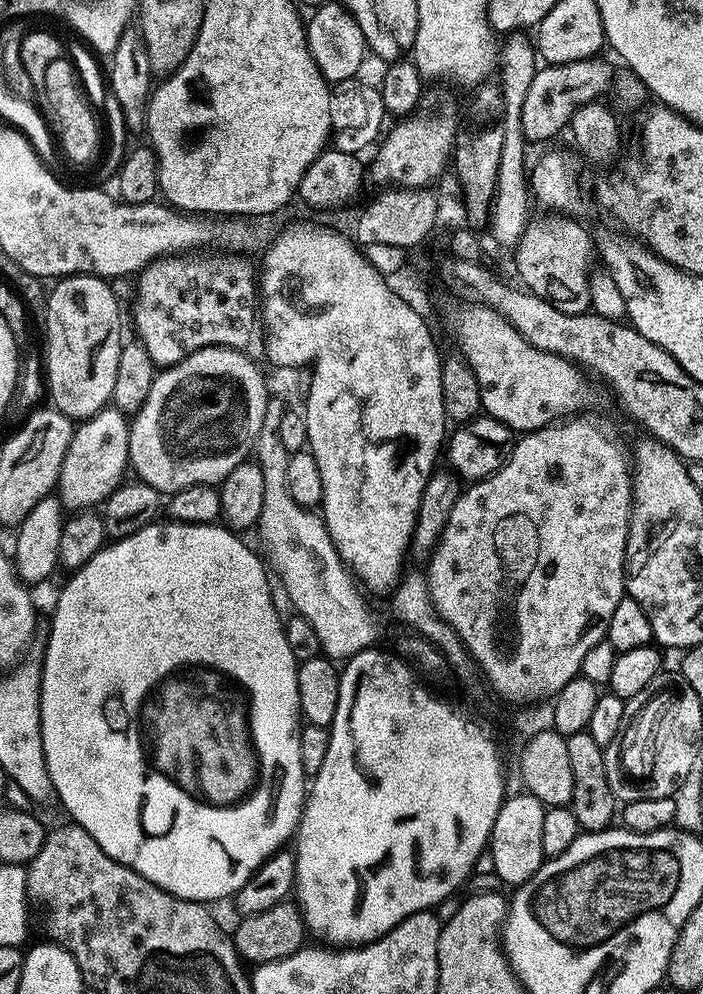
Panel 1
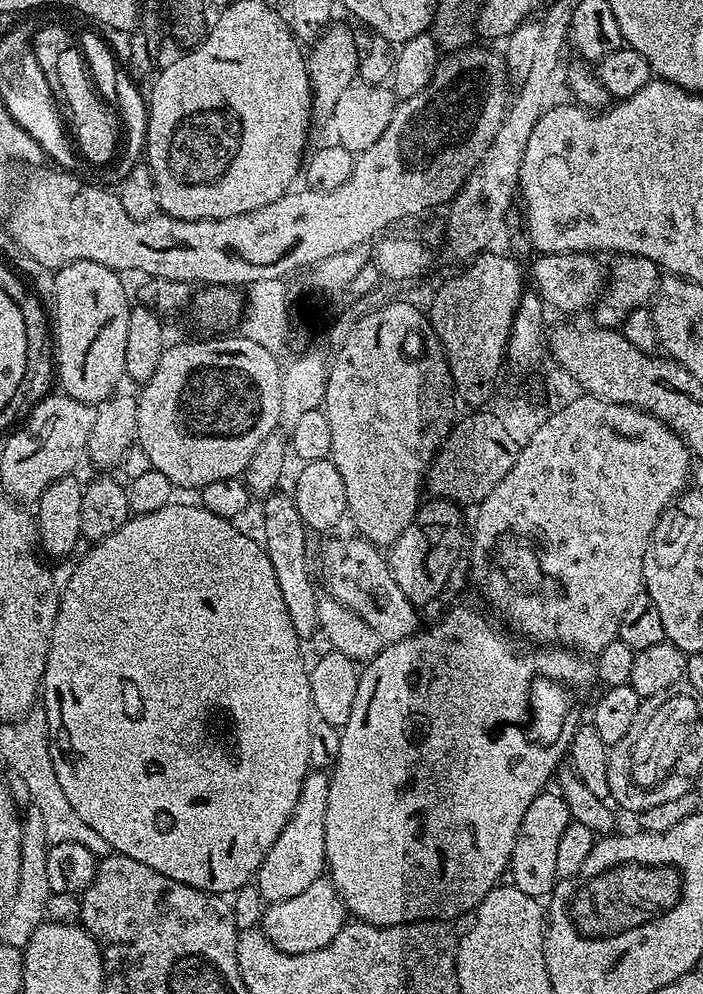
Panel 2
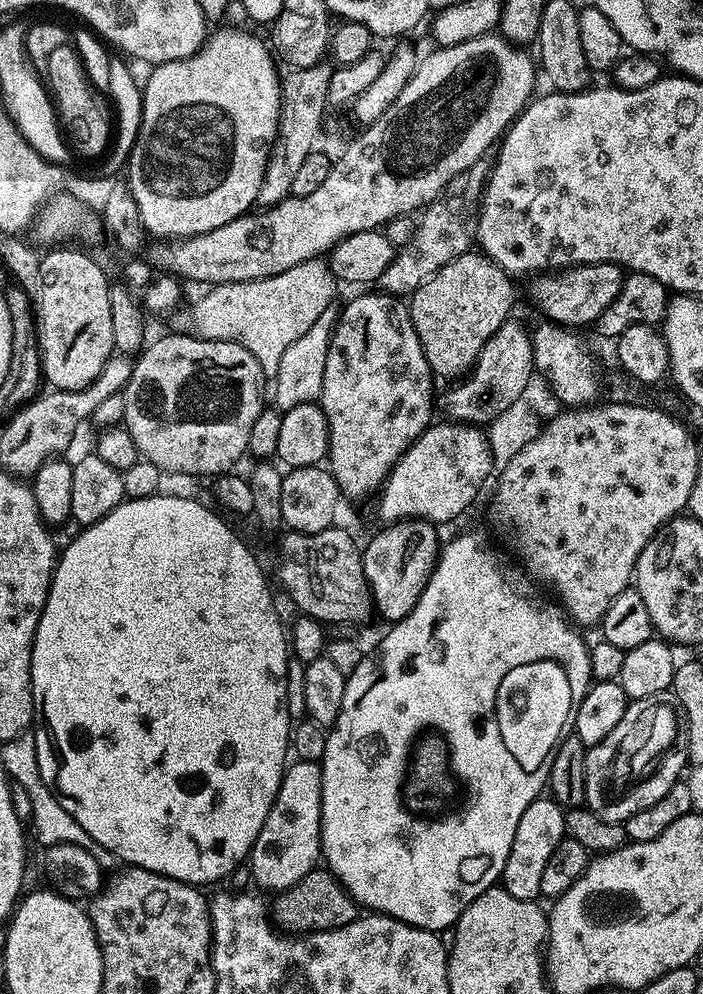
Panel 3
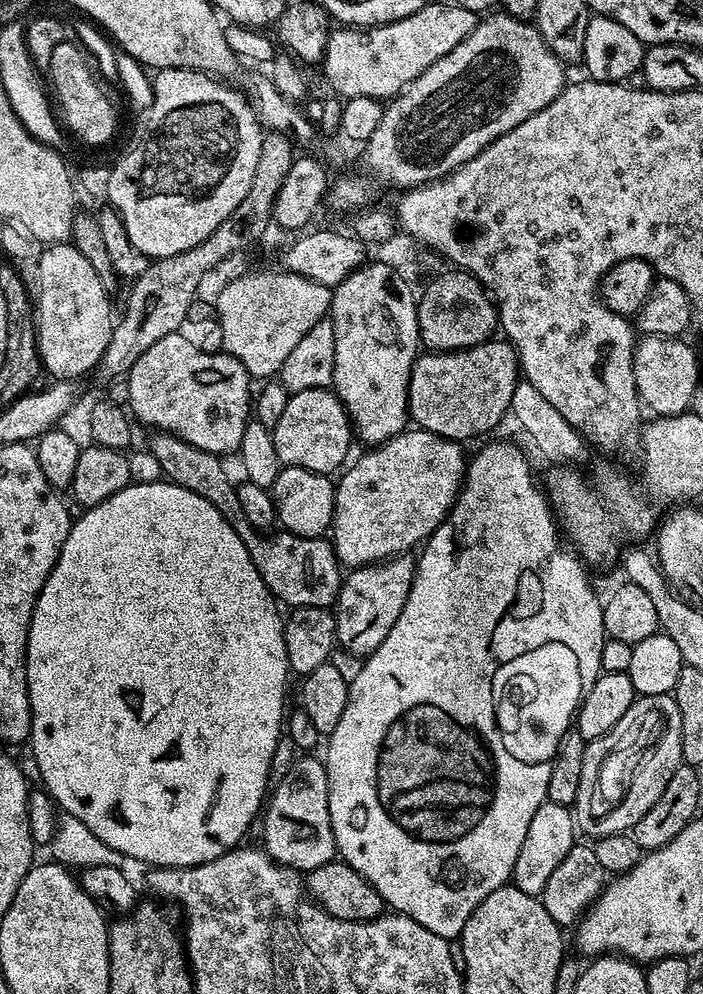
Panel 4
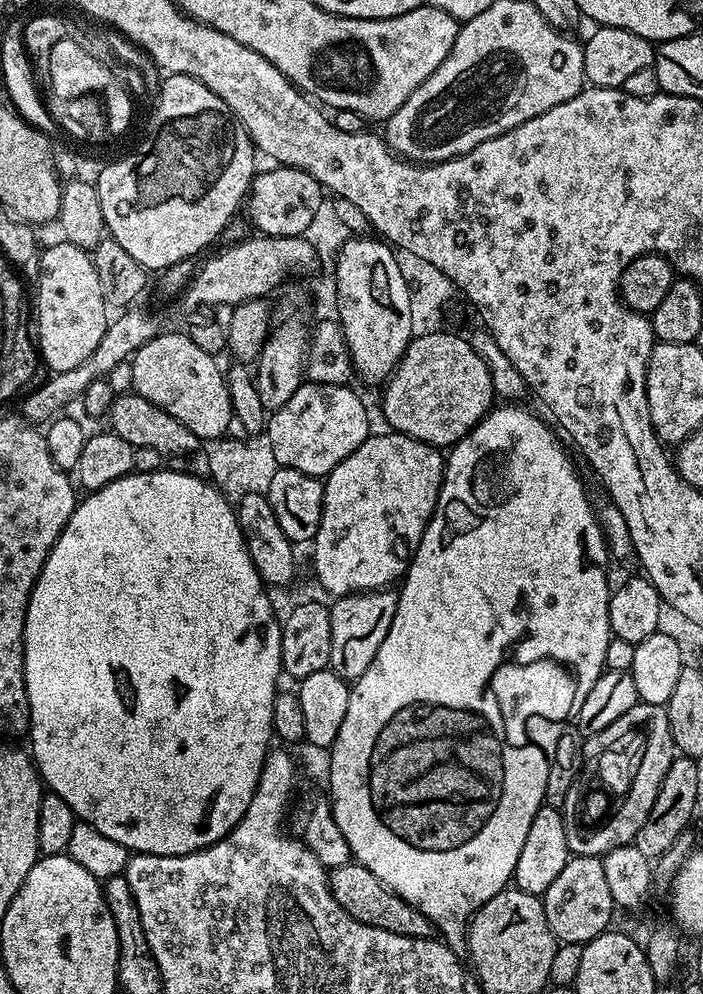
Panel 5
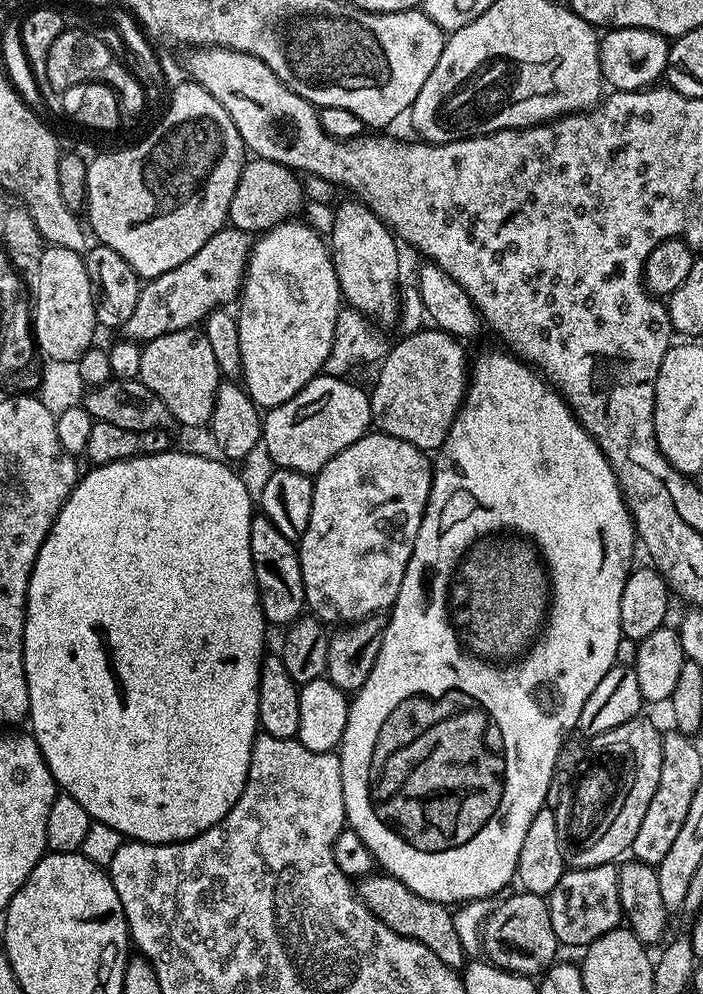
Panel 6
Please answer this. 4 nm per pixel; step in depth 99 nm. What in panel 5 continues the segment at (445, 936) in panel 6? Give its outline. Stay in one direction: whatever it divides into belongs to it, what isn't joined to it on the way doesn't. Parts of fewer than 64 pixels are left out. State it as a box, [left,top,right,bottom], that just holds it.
[328,862,434,938]

